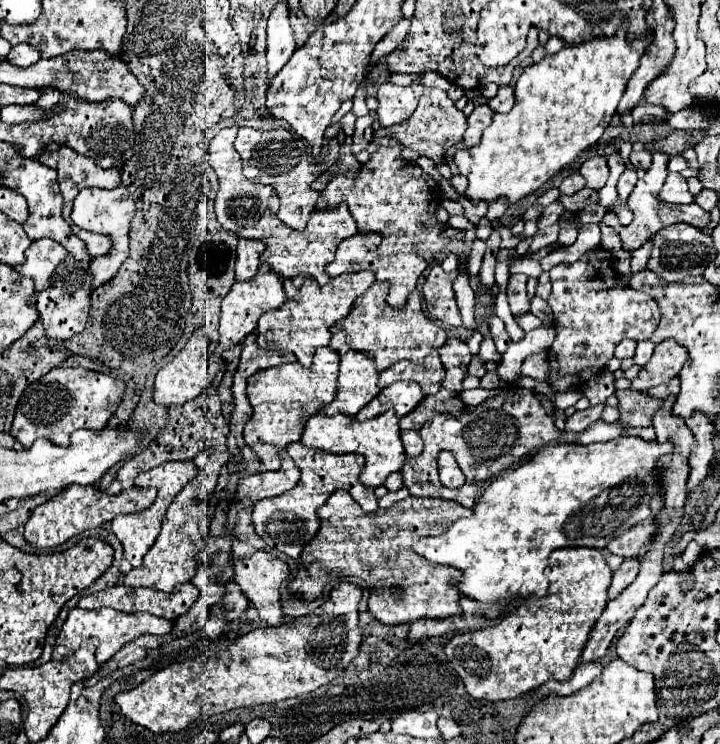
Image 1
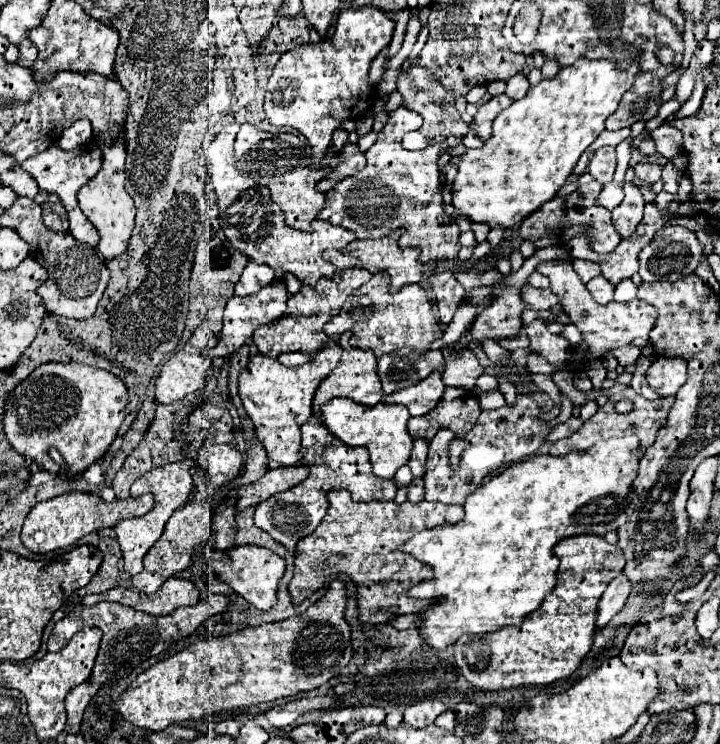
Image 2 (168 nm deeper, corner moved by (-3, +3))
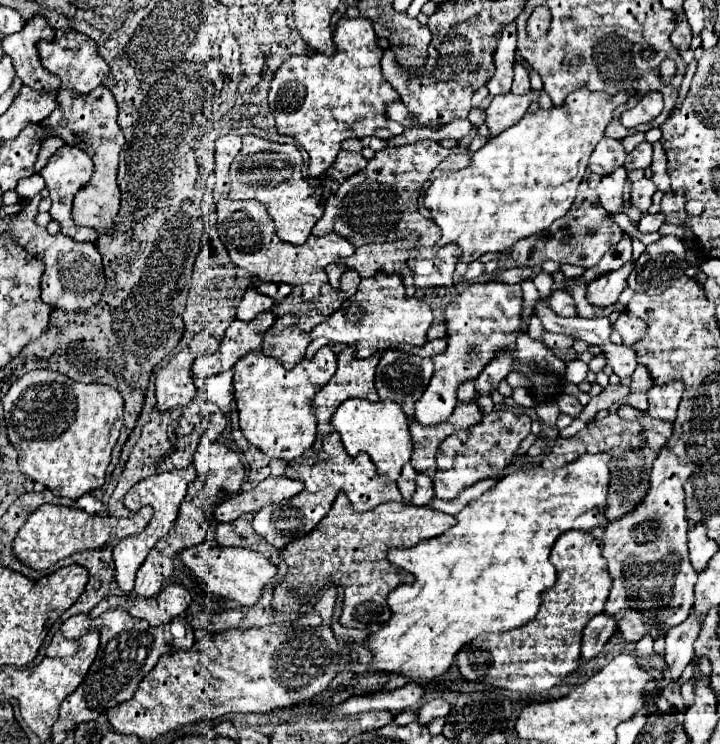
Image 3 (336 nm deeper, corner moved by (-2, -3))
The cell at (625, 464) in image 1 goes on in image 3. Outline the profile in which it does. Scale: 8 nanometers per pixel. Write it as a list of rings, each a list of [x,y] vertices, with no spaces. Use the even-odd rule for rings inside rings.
[[[605,452],[583,454],[575,462],[553,472],[547,472],[541,466],[511,472],[483,496],[471,500],[455,516],[457,524],[445,534],[429,538],[413,548],[391,550],[387,558],[399,568],[411,572],[415,582],[397,586],[389,594],[387,604],[391,608],[391,618],[381,626],[381,630],[371,632],[365,638],[365,648],[373,654],[369,672],[399,674],[425,684],[425,680],[445,674],[453,664],[455,654],[479,634],[509,632],[533,620],[541,604],[541,594],[557,579],[556,569],[549,562],[549,552],[555,540],[567,530],[591,532],[605,524],[601,508],[607,500],[609,460],[609,454]]]

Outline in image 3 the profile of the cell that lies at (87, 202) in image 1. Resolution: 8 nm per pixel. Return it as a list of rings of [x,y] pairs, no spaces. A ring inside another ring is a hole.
[[[99,86],[89,94],[75,94],[61,90],[57,96],[57,108],[41,122],[41,128],[49,128],[51,136],[59,136],[65,144],[83,144],[81,148],[93,160],[93,176],[85,188],[81,188],[73,200],[73,222],[77,226],[89,226],[97,232],[109,232],[119,212],[119,186],[117,186],[117,164],[119,152],[125,144],[125,136],[117,124],[117,104],[109,88]]]

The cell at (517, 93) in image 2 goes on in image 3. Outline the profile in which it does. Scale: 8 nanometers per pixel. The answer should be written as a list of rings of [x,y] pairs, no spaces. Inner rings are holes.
[[[515,62],[513,70],[515,70],[515,76],[513,76],[513,88],[511,88],[511,92],[513,94],[525,94],[525,92],[529,92],[531,86],[529,86],[529,76],[527,76],[525,66],[519,64],[519,62]]]

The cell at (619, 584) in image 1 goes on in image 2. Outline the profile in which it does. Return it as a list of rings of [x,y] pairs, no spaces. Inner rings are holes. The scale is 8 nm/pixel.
[[[622,572],[608,584],[606,592],[598,602],[598,620],[596,620],[598,628],[604,628],[614,618],[614,614],[624,606],[630,590],[632,590],[630,580],[626,580],[626,574]]]

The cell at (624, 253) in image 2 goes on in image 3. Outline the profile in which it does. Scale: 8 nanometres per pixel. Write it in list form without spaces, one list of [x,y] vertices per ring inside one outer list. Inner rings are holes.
[[[625,264],[623,268],[603,274],[597,280],[593,280],[587,288],[587,302],[599,308],[613,306],[619,294],[623,292],[623,288],[627,286],[627,276],[631,274],[631,270],[633,270],[633,264]]]

